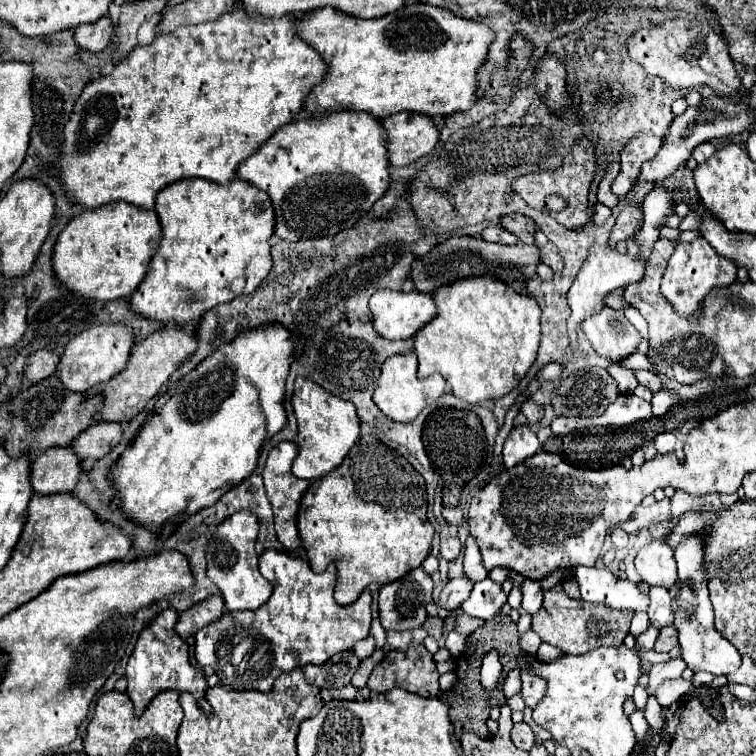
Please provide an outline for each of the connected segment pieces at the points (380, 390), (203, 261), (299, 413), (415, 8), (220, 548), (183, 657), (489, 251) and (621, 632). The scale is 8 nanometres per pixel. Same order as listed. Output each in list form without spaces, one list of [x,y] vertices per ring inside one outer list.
[[[414,352],[395,354],[395,356],[387,358],[381,368],[381,376],[379,376],[379,384],[373,394],[373,400],[395,422],[415,420],[423,408],[431,406],[431,402],[435,402],[437,398],[441,398],[447,392],[447,384],[443,382],[443,378],[439,374],[433,374],[425,380],[419,380],[417,370],[418,359]]]
[[[183,178],[179,182],[173,182],[171,186],[165,186],[157,194],[155,212],[157,212],[161,228],[163,228],[163,240],[159,244],[157,254],[153,256],[153,260],[149,264],[145,280],[139,284],[139,288],[135,290],[135,294],[129,300],[133,312],[137,312],[137,314],[141,314],[145,318],[151,318],[151,320],[161,320],[161,322],[173,320],[177,324],[191,324],[191,322],[197,322],[213,306],[217,306],[221,302],[231,302],[239,294],[251,294],[263,282],[263,278],[267,278],[267,274],[271,270],[271,244],[269,244],[269,238],[273,236],[273,228],[275,228],[275,210],[273,210],[273,202],[271,202],[269,194],[263,192],[263,190],[259,190],[257,186],[251,186],[249,182],[243,182],[241,178],[233,178],[225,186],[219,186],[217,182],[207,182],[205,178]]]
[[[297,378],[293,394],[293,410],[299,426],[299,436],[297,436],[299,454],[293,462],[293,474],[297,478],[307,478],[307,480],[321,478],[323,474],[335,470],[339,462],[343,462],[343,458],[359,438],[359,418],[355,406],[351,402],[341,400],[339,396],[329,394],[319,384],[307,378]]]
[[[411,2],[401,10],[387,14],[383,18],[355,18],[343,14],[331,6],[313,10],[305,14],[297,26],[301,38],[309,42],[321,58],[329,64],[329,72],[323,84],[315,86],[307,96],[305,110],[311,116],[341,112],[341,110],[363,110],[377,118],[385,118],[397,112],[421,112],[429,116],[449,116],[455,112],[465,112],[475,104],[477,72],[487,62],[491,42],[495,42],[495,32],[479,20],[459,18],[447,8],[435,8],[423,2]]]
[[[243,510],[229,516],[215,530],[213,538],[207,544],[207,576],[221,590],[221,596],[229,612],[257,610],[269,600],[273,592],[273,586],[259,574],[259,568],[257,568],[257,558],[259,558],[255,550],[257,534],[259,534],[259,522],[255,514]]]
[[[167,608],[159,612],[159,616],[153,620],[149,628],[145,628],[137,640],[137,646],[129,658],[125,678],[127,678],[127,696],[135,704],[135,716],[141,716],[145,706],[163,690],[177,690],[177,692],[191,692],[199,706],[211,714],[211,706],[205,700],[205,690],[207,690],[207,678],[203,670],[193,668],[189,662],[189,646],[187,642],[175,632],[177,624],[177,610]]]
[[[451,236],[439,246],[435,246],[431,252],[421,256],[419,260],[415,260],[413,272],[409,278],[415,282],[417,292],[427,292],[427,294],[433,294],[443,286],[449,286],[455,280],[485,276],[485,274],[499,282],[503,280],[515,292],[523,292],[527,288],[527,282],[537,276],[539,262],[541,258],[539,258],[537,246],[525,246],[525,244],[503,246],[503,244],[485,242],[483,238],[473,238],[473,236]]]
[[[561,584],[545,592],[543,606],[533,614],[533,630],[541,636],[543,642],[557,646],[565,654],[585,654],[599,646],[617,646],[629,632],[629,622],[633,614],[629,610],[615,610],[603,604],[591,604],[569,598]]]

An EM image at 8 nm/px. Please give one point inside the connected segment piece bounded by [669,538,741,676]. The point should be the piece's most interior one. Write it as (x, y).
(702, 647)

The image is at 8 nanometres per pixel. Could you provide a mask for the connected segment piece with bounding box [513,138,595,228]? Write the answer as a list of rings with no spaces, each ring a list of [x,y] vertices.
[[[583,138],[579,146],[565,158],[563,166],[557,170],[543,170],[527,176],[519,176],[513,180],[513,190],[535,210],[545,210],[545,196],[547,194],[561,194],[567,200],[567,208],[559,214],[555,214],[555,220],[567,228],[579,228],[587,222],[587,192],[593,180],[595,172],[595,156],[593,156],[593,146]]]

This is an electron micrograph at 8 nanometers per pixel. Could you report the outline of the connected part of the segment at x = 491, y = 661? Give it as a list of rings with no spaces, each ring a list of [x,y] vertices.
[[[491,650],[485,654],[483,664],[481,664],[481,686],[485,690],[493,690],[500,679],[502,673],[502,664],[499,661],[498,654],[495,650]]]

